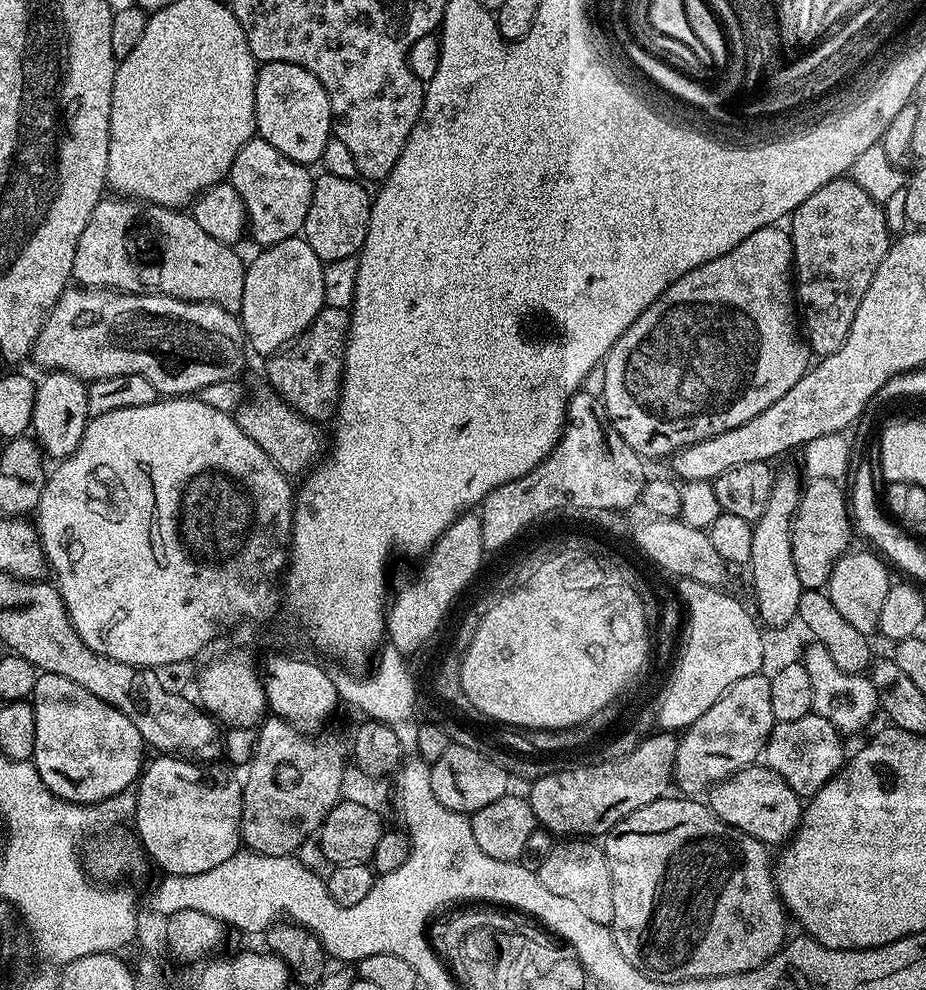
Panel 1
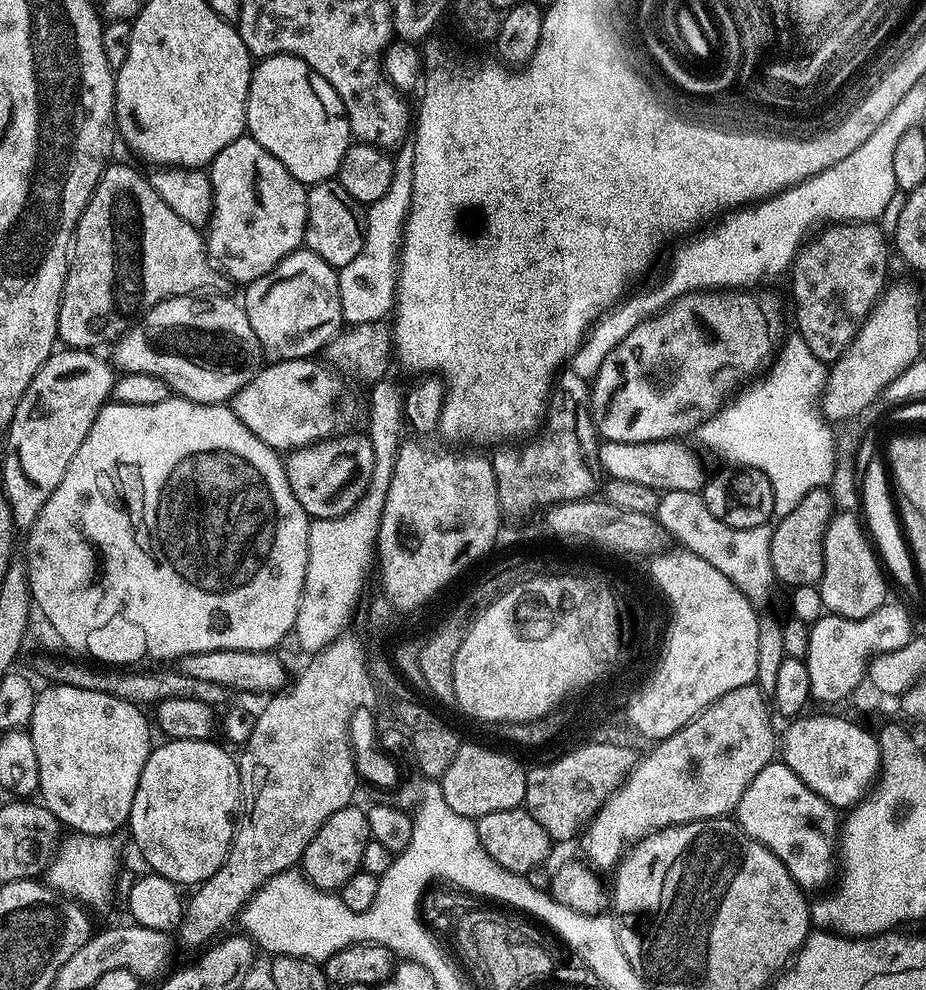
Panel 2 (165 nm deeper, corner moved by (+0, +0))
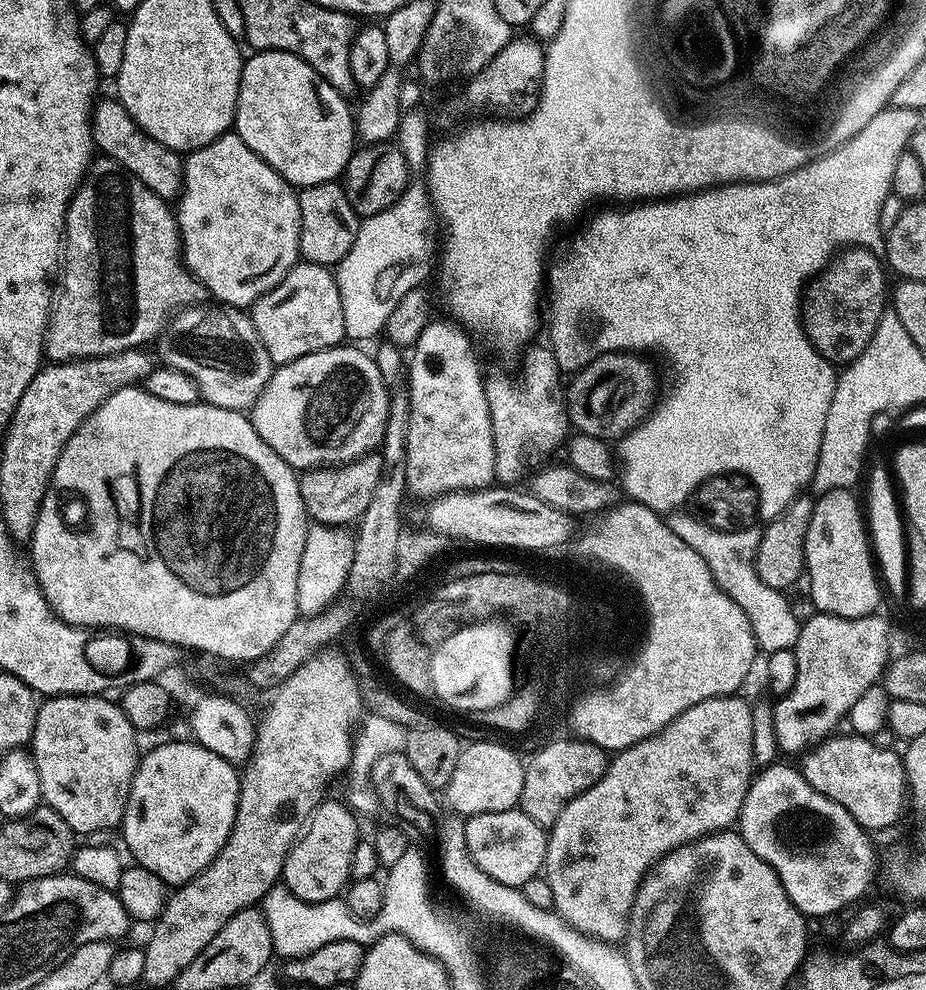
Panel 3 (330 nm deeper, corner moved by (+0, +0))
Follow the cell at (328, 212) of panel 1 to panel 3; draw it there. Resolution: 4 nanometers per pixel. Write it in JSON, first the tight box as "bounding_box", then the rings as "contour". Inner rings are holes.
{"bounding_box":[298,183,361,264],"contour":[[[343,183],[315,184],[299,189],[298,195],[300,256],[310,264],[339,264],[342,258],[346,258],[346,254],[350,254],[350,246],[354,246],[354,238],[358,234],[361,221],[354,206],[350,206],[350,198],[346,198]]]}

